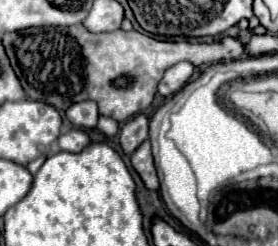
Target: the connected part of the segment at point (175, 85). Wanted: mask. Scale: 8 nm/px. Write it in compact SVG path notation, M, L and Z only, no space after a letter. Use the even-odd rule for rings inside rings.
M179 62L179 64L171 66L159 82L159 94L161 96L177 94L191 80L191 76L193 76L193 64Z

